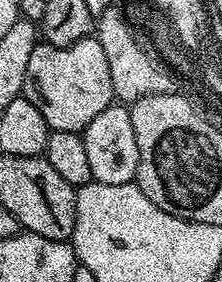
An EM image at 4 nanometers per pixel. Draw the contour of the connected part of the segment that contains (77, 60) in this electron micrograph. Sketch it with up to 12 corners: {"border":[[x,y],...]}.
{"border":[[96,36],[37,44],[23,96],[50,130],[84,131],[115,101]]}

